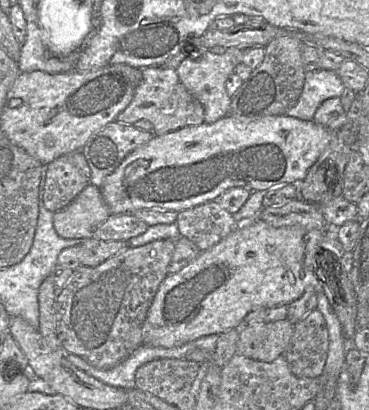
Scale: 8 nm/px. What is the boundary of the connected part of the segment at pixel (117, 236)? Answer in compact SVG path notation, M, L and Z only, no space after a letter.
M132 213L110 214L96 229L93 237L103 241L128 241L143 234L148 225Z

